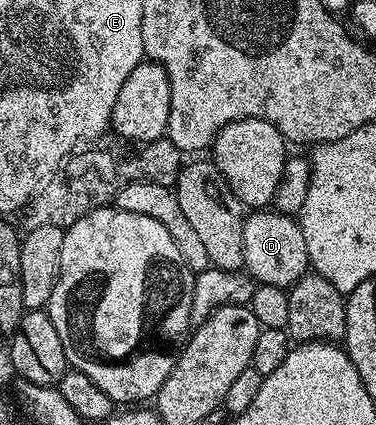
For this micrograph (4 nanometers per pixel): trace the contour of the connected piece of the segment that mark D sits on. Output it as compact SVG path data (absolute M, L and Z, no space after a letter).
M253 209L245 216L243 225L244 270L258 284L290 288L310 270L307 241L300 222L292 215L282 215L276 209Z

